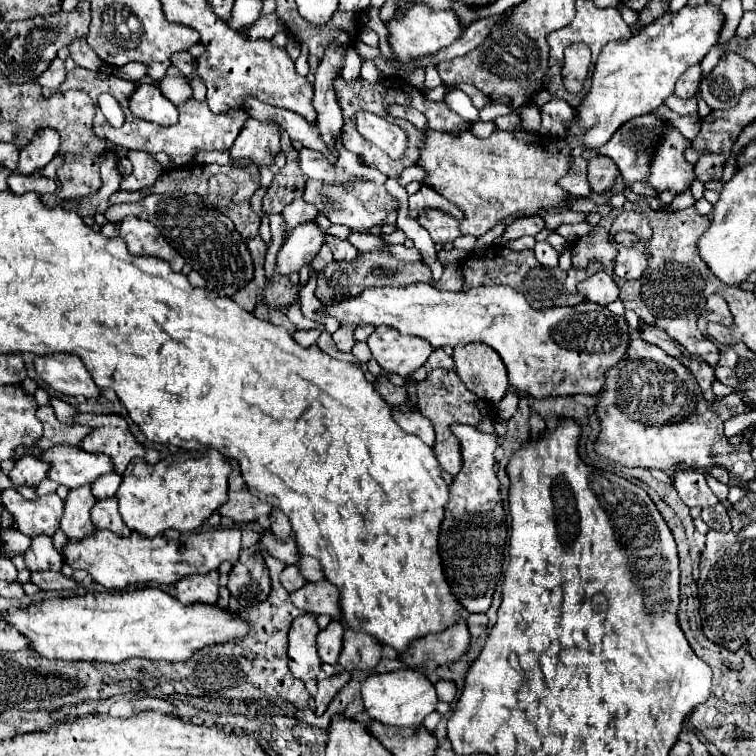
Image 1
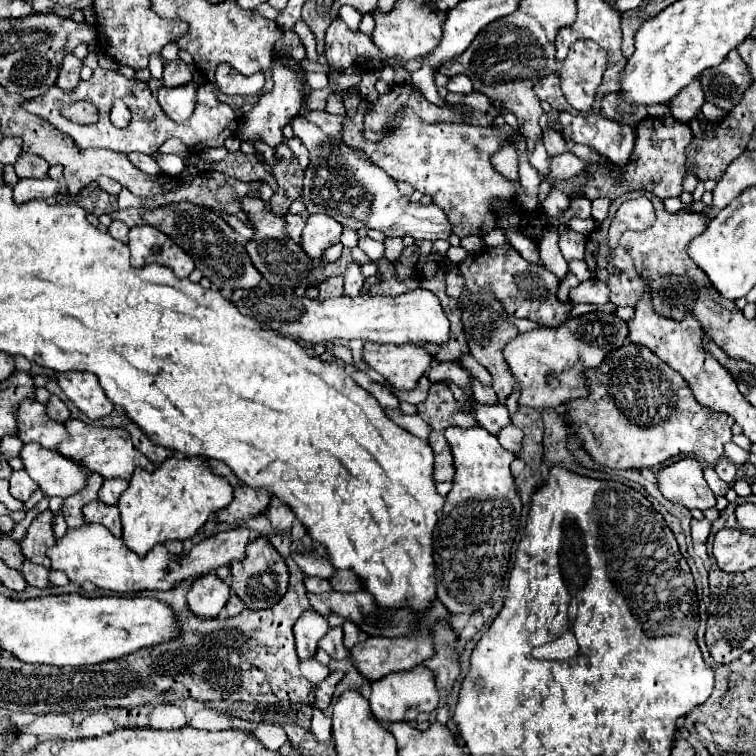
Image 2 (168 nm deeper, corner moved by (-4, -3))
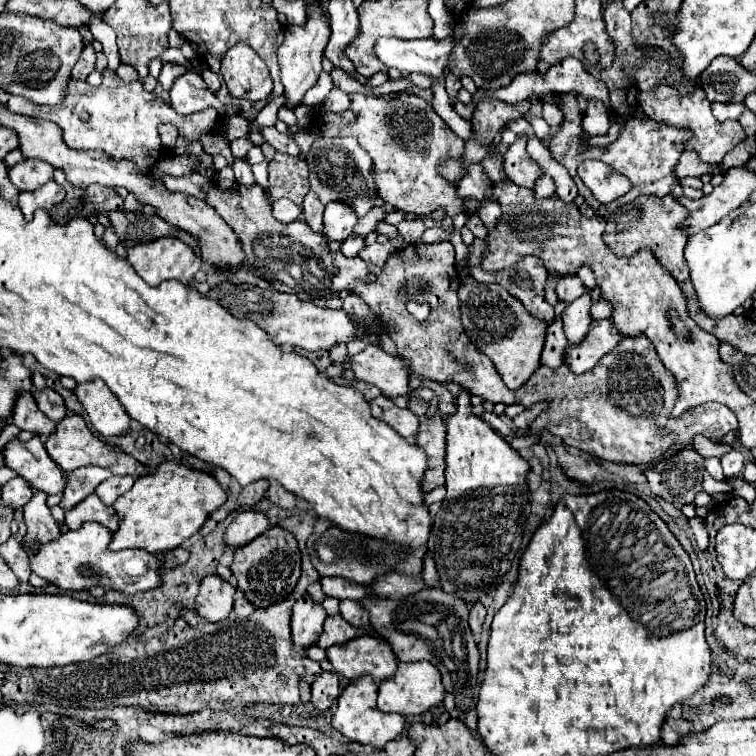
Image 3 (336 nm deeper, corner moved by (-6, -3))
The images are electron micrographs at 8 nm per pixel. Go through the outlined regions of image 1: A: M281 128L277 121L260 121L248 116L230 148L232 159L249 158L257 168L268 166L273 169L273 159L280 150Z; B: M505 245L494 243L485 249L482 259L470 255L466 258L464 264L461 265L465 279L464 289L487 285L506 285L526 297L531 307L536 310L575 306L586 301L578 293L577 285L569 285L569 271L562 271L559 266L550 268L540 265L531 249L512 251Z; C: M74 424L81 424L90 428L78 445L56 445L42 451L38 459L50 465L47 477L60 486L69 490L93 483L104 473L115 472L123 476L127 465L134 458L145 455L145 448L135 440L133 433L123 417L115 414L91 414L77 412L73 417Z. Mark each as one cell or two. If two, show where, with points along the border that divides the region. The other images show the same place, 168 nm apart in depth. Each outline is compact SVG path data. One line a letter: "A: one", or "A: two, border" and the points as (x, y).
A: one
B: one
C: two, border (77, 446), (89, 452), (103, 452), (106, 454), (110, 458), (114, 471)

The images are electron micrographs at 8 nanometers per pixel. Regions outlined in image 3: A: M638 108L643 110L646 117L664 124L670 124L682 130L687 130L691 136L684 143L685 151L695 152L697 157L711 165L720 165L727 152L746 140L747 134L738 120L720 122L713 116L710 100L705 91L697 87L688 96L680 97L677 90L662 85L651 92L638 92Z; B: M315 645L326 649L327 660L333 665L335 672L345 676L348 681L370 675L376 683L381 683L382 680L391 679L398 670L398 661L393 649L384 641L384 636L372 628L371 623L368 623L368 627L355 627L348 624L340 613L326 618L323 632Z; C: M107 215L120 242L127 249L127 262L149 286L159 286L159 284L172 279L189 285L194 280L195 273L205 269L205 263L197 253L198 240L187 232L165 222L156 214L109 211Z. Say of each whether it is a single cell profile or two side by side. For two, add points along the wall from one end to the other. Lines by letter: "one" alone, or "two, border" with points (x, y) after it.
A: one
B: two, border (383, 639), (371, 634), (361, 634), (344, 643), (325, 648)
C: two, border (127, 249), (136, 243), (170, 236), (179, 238), (196, 250)

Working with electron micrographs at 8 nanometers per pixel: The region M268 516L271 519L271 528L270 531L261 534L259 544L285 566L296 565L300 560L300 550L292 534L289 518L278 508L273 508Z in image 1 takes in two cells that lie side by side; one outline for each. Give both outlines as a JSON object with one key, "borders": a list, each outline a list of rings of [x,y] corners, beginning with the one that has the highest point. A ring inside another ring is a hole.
{"borders":[[[[273,508],[271,514],[268,515],[271,528],[270,533],[273,533],[276,538],[280,538],[280,540],[286,539],[286,537],[292,536],[292,527],[289,522],[289,518],[285,515],[285,513],[281,512],[281,509]]],[[[268,531],[261,534],[259,544],[263,545],[270,555],[283,562],[285,566],[296,565],[300,560],[300,550],[297,548],[293,535],[280,540]]]]}

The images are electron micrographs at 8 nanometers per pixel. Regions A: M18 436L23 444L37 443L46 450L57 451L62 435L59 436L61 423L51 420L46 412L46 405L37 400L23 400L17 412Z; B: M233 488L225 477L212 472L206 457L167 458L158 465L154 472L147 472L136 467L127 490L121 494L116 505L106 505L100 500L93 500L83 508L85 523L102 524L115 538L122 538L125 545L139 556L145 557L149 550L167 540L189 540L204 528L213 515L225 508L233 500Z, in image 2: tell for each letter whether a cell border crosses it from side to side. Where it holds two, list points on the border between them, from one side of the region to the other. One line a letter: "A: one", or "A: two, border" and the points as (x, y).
A: one
B: two, border (116, 504), (120, 513), (122, 537)

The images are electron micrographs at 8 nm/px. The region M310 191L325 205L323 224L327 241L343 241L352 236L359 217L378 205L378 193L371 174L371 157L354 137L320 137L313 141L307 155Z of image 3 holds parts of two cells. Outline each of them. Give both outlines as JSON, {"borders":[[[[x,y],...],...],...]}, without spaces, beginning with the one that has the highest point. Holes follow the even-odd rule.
{"borders":[[[[320,137],[313,141],[307,155],[310,191],[319,195],[323,205],[343,201],[352,207],[357,217],[365,216],[378,205],[378,193],[371,174],[373,166],[371,157],[359,146],[354,137]]],[[[335,200],[325,205],[323,224],[324,237],[327,241],[343,241],[352,236],[352,230],[357,224],[356,212],[343,201]]]]}

